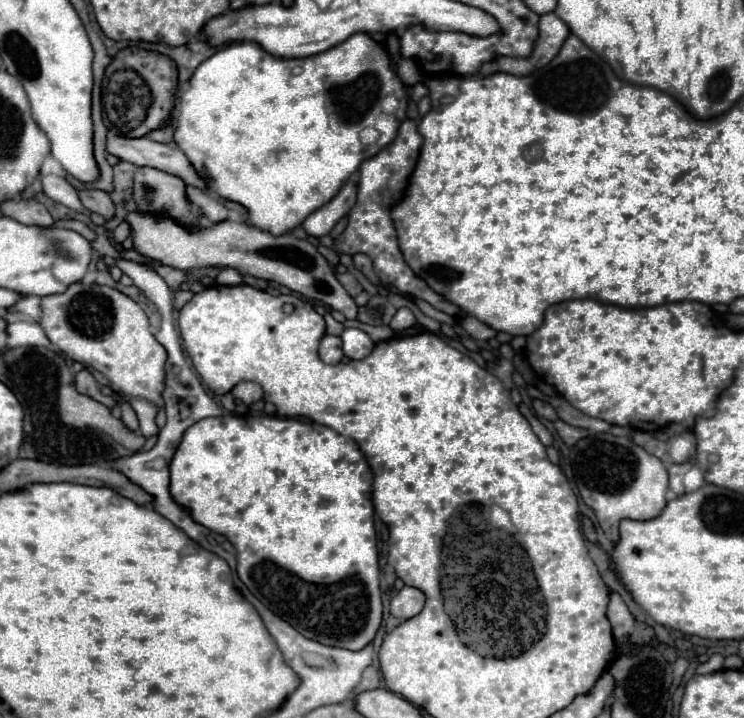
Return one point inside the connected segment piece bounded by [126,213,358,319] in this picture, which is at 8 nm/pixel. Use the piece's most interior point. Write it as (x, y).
(293, 262)

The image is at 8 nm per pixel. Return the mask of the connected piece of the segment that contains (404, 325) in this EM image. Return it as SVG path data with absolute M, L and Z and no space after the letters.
M402 307L402 309L398 309L396 315L392 317L390 329L392 329L394 333L400 333L400 331L404 331L404 329L410 329L414 323L416 323L416 319L414 319L412 311L410 311L408 307Z

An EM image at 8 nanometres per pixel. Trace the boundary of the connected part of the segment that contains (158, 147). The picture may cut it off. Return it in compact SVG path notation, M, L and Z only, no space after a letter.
M116 137L116 139L108 139L108 153L140 167L146 165L146 167L166 171L170 175L180 177L186 185L208 191L206 181L196 173L188 157L180 149L174 149L170 145L156 143L148 137L140 137L140 139Z

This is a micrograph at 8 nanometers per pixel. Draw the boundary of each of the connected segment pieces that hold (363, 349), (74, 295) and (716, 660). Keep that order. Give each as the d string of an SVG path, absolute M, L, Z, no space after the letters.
M344 329L340 337L344 341L342 349L348 359L364 359L374 349L374 341L360 329Z
M74 283L64 293L42 299L40 325L60 351L80 361L98 381L106 379L108 387L130 403L144 437L158 433L154 419L162 407L164 363L168 353L150 333L148 317L136 301L112 287Z
M714 653L706 663L698 665L696 673L714 673L714 671L720 671L722 669L722 663L724 663L724 657L720 653Z

